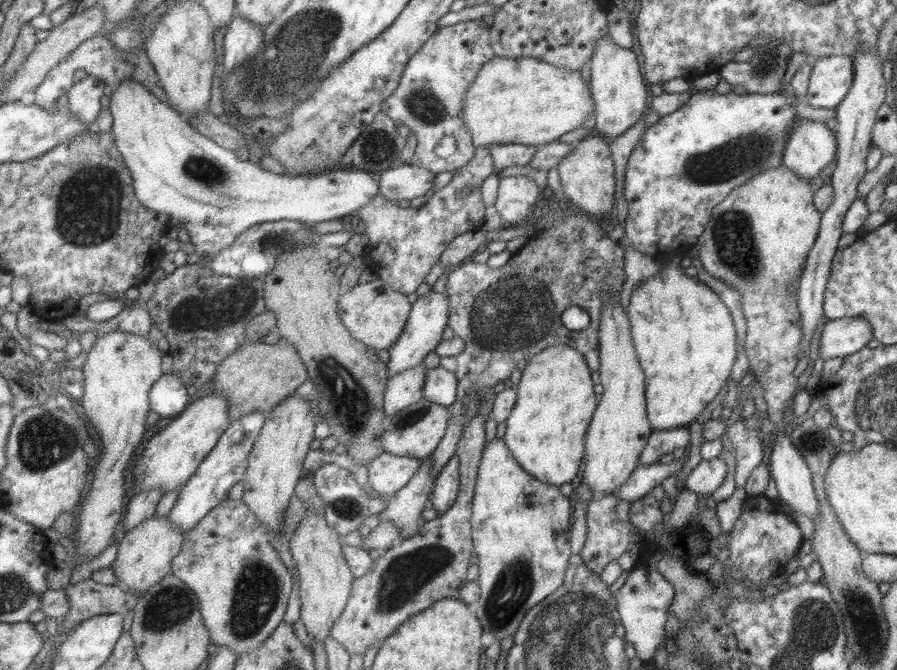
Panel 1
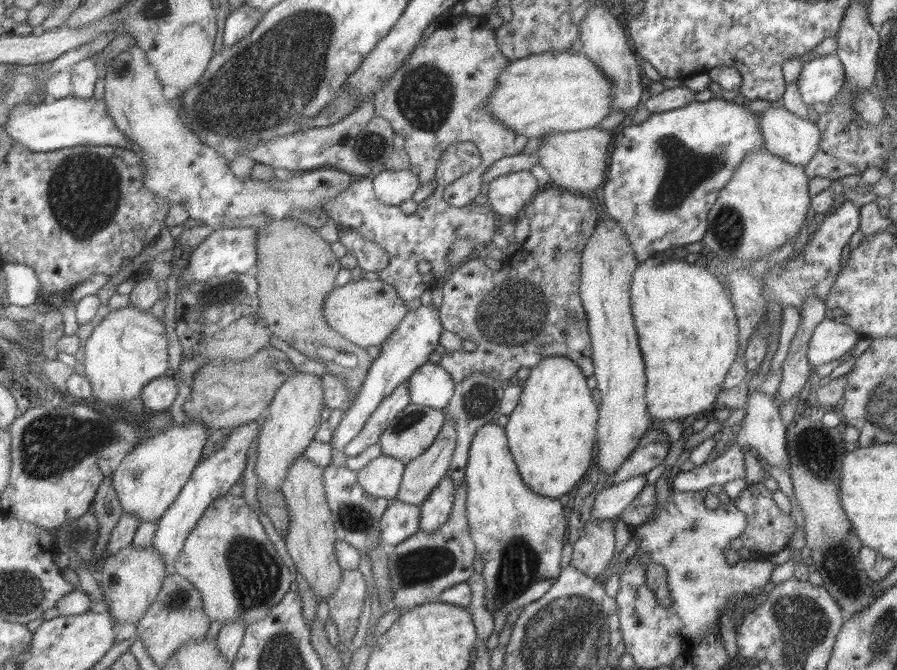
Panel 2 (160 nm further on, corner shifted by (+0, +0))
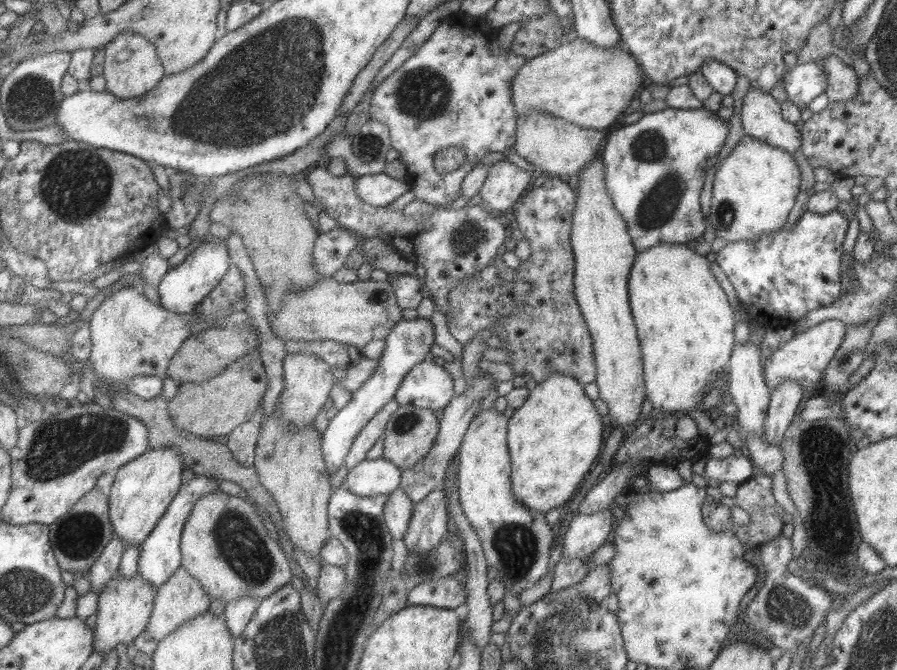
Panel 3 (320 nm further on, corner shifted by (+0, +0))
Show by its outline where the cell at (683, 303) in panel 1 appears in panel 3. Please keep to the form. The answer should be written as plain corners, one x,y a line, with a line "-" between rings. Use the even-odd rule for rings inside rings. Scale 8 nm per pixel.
657,243
642,251
636,251
630,271
627,277
628,286
628,305
636,326
636,335
639,339
640,353
642,358
642,367
644,374
644,394
647,402
651,404
655,413
671,413
679,415
693,410
702,410
701,398
706,392
712,389
714,378
720,375
720,372
726,372
729,355
733,344
733,308
727,302
727,297
721,289
721,286
715,281
713,274
709,270
709,262
705,256
699,255
693,249
687,248
685,243

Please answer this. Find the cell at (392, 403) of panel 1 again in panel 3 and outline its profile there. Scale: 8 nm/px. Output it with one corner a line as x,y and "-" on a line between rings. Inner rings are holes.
394,399
389,400
366,424
361,428
355,440
353,440
350,450
344,458
344,466
347,470
359,464
366,458
367,452
373,444
383,436
385,424
391,418
391,414
399,408
399,404

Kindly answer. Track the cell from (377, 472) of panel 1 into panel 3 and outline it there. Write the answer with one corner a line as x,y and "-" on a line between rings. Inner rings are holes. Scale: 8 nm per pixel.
382,457
374,460
359,462
353,469
349,469
343,486
349,493
359,497
384,494
387,496
400,487
400,471

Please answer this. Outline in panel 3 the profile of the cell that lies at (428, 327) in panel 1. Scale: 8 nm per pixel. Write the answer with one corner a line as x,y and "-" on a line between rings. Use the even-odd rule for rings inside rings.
427,318
398,320
384,336
385,348
378,358
378,368
357,389
350,394
351,398
341,410
328,420
325,432
321,435
322,460
330,476
344,463
344,458
352,446
353,440
361,428
375,415
389,400
394,399
395,391
405,373
418,362
429,359
429,347
433,344
433,326

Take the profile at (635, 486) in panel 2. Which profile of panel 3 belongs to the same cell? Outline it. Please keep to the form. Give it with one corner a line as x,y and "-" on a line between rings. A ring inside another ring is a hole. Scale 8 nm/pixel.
610,507
595,514
578,514
572,517
563,534
562,557
583,558
593,554
608,541
613,526

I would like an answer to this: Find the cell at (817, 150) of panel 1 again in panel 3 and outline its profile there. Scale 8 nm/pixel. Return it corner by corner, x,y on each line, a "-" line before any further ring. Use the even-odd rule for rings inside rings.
749,87
742,97
740,121
745,135
782,148
792,156
800,148
800,131
781,118
780,103
769,93

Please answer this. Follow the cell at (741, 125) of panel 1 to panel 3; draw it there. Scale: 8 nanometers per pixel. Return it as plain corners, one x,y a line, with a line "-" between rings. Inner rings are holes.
667,107
662,111
653,113
644,113
635,123
627,124
612,131
607,136
605,146
601,152
601,158
604,162
604,181
609,200
613,204
613,209
617,211
626,222
628,233
631,237
633,248
636,251
642,251
650,246
656,245
657,243
686,243
689,240
694,240
698,236
703,234
705,230
705,221
701,215
699,206
699,192
701,192
701,186
703,179
705,178
705,161
707,158
713,158
716,152
722,148
725,137
727,136
728,120
721,121
716,119
715,112
707,111
707,109
697,108
693,110
679,110
671,107

